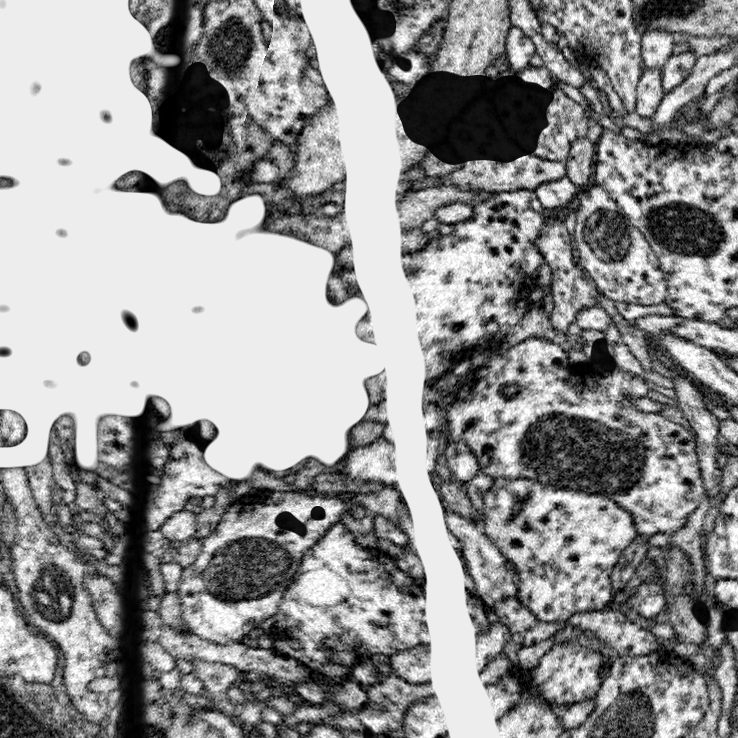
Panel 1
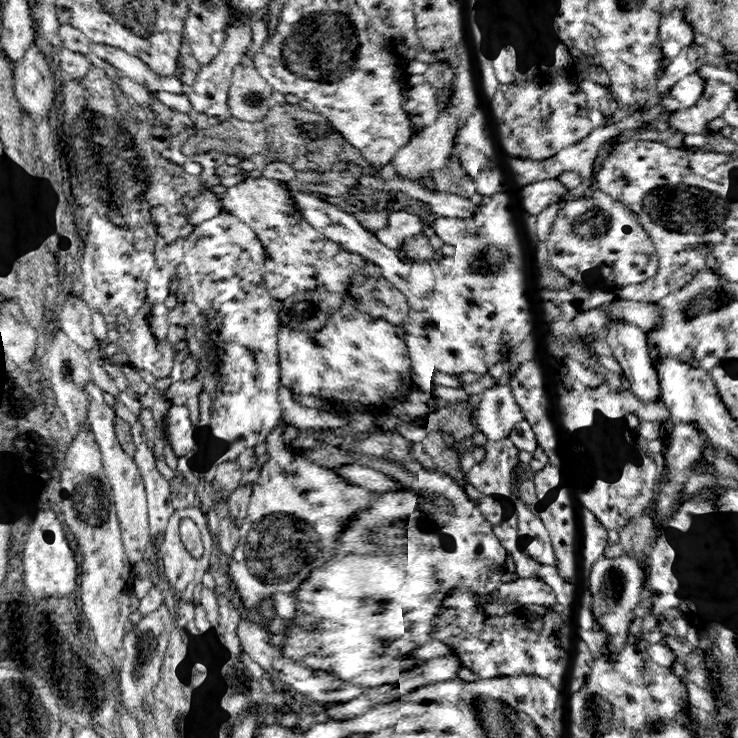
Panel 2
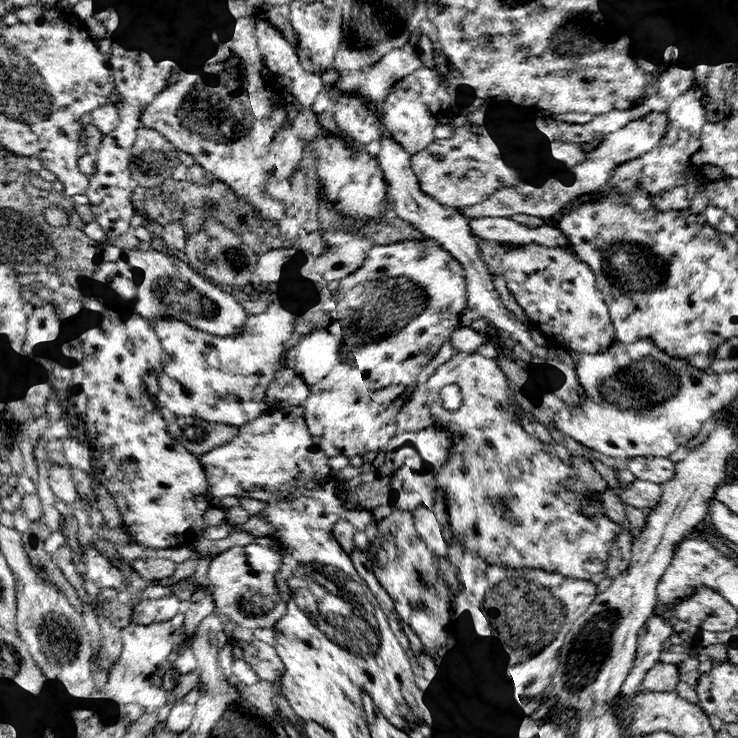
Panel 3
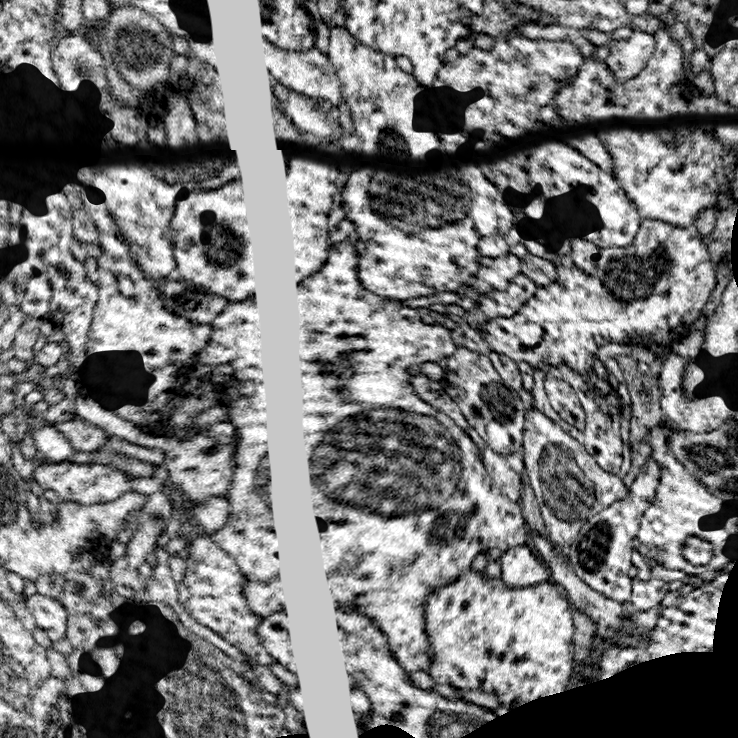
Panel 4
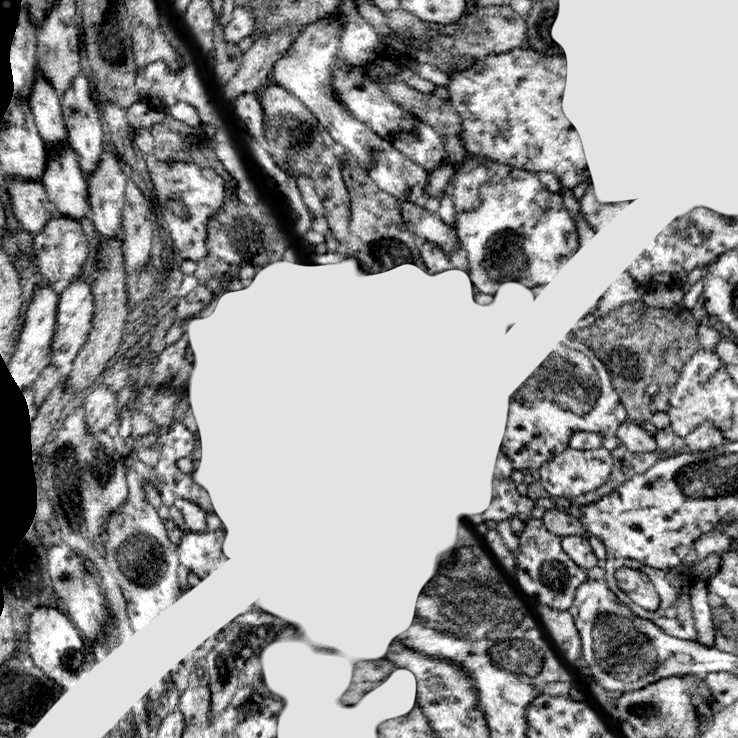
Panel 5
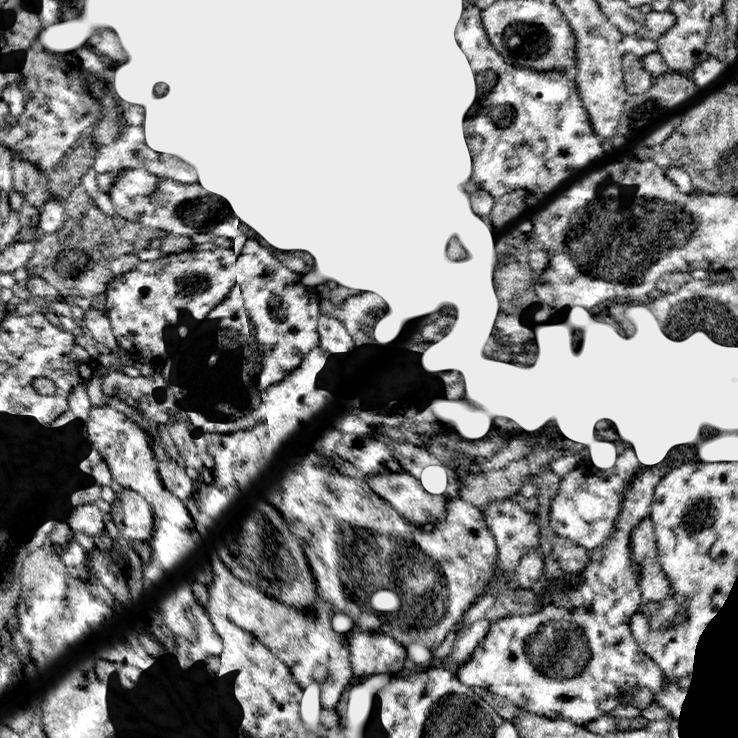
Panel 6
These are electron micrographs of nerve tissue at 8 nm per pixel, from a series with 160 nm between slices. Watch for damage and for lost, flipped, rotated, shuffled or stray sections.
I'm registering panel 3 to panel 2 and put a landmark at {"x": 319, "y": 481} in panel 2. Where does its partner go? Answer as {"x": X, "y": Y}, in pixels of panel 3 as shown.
{"x": 271, "y": 549}

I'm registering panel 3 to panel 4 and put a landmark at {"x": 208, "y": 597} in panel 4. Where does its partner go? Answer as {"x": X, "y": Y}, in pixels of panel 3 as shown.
{"x": 260, "y": 679}

